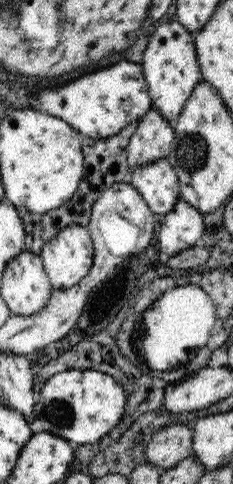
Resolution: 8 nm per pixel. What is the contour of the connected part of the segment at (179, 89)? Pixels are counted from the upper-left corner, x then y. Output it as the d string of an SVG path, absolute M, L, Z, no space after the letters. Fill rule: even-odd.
M171 16L158 24L144 51L141 66L149 88L152 109L161 113L161 116L174 126L193 89L202 81L191 34L178 23L178 19Z

